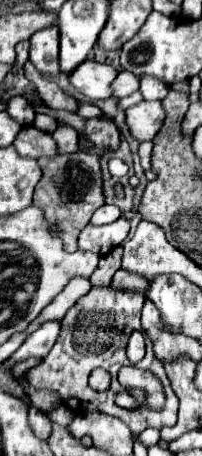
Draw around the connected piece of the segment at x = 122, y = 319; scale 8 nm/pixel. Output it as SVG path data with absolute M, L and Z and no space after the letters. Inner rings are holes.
M112 284L110 286L94 286L86 296L82 296L64 316L62 320L62 332L60 338L56 340L54 348L50 350L50 354L38 364L34 366L28 374L26 380L36 388L36 390L52 390L58 392L62 402L74 412L74 414L82 414L82 412L104 412L116 418L122 418L132 434L140 434L146 428L162 428L162 426L174 426L176 424L176 412L178 412L178 398L174 396L170 382L164 374L162 362L154 356L152 352L152 342L146 340L146 356L142 360L142 368L150 370L164 388L164 396L166 396L166 404L162 410L148 410L146 406L140 406L136 412L122 412L122 408L118 408L114 404L116 394L122 390L116 376L118 370L122 366L128 366L128 358L126 358L126 344L128 338L134 330L134 324L138 324L140 320L140 308L144 302L144 294L142 292L132 292L132 290L114 290ZM94 368L104 368L110 372L112 376L112 386L108 392L100 394L94 392L92 388L88 388L88 376Z

